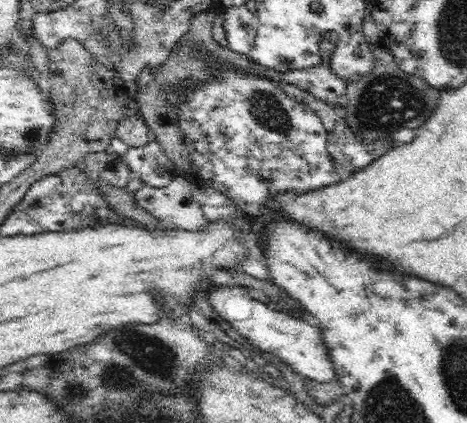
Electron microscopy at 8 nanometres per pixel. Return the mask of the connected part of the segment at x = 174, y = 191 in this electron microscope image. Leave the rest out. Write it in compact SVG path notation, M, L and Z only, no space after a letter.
M178 174L168 186L160 188L144 184L133 195L138 206L164 220L170 228L176 226L194 232L208 226L208 220L194 200L192 184L186 176Z

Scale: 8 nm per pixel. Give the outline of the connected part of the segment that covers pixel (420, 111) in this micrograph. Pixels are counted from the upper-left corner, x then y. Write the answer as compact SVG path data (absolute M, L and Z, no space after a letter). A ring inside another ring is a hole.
M381 44L371 45L371 49L375 56L375 67L346 87L344 114L341 115L350 125L348 129L368 142L392 138L400 128L415 130L422 126L434 112L442 92L422 80L422 77L400 70L393 54Z

